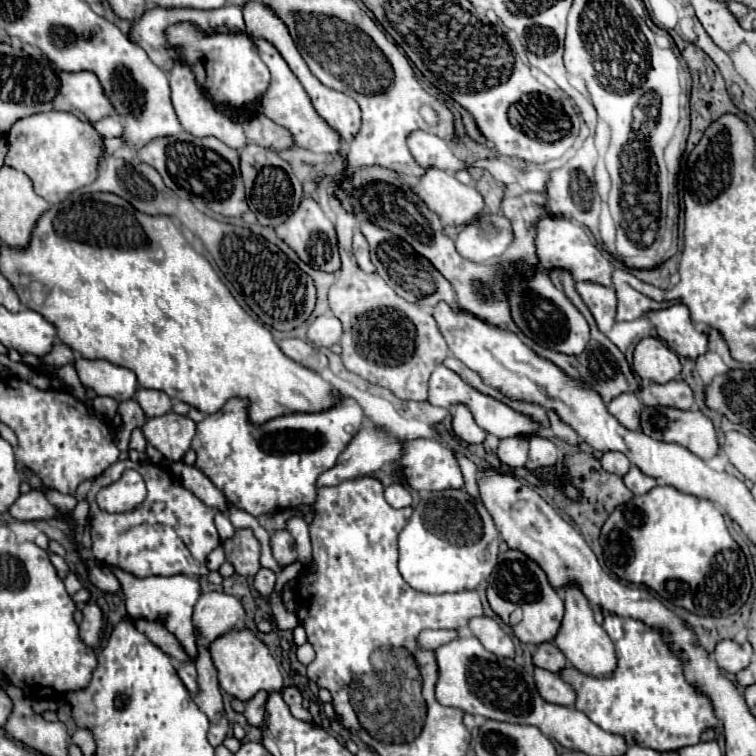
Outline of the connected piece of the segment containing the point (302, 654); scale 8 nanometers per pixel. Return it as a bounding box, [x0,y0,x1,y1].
[296,642,315,666]

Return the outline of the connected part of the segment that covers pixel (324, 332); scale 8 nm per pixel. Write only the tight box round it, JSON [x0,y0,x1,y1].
[308,314,342,348]

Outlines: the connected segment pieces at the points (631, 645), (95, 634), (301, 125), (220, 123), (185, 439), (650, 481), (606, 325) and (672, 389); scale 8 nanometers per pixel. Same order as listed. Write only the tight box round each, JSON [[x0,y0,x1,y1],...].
[[560,614,716,752],[80,602,102,648],[254,40,344,154],[170,62,236,148],[142,412,196,462],[622,466,658,496],[576,282,616,332],[640,382,694,410]]

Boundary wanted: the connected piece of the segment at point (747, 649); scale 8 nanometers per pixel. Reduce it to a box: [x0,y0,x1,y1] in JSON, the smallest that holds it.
[714,640,752,674]

